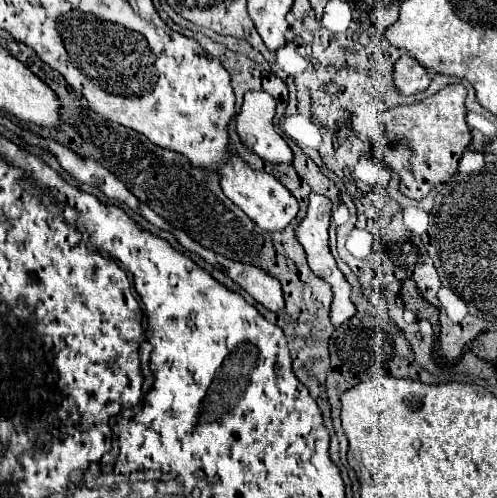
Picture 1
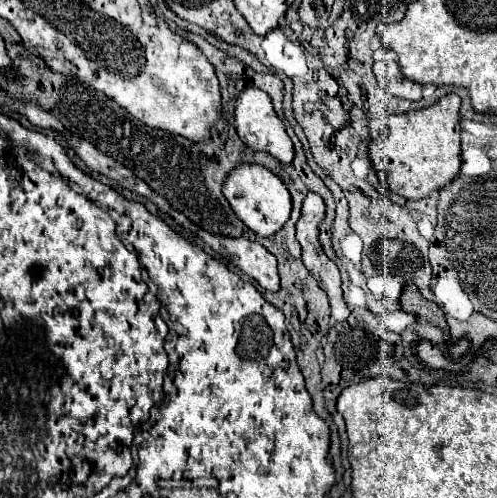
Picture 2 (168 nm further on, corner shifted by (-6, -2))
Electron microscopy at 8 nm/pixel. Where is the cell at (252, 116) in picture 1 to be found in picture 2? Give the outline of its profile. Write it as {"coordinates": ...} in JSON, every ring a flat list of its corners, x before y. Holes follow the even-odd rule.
{"coordinates":[[248,87,244,89,238,99,236,99,236,109,234,109,234,125,238,131,238,137,242,139,242,143,246,143,250,149,254,151,266,151,270,153,274,159,278,159,280,163,292,163,294,159,294,145,292,139,286,133,284,123,280,121,280,117,276,115,272,101,266,93,262,93,262,89,254,89]]}

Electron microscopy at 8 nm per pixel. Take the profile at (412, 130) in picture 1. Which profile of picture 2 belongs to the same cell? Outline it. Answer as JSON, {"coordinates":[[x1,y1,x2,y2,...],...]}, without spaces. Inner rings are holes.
{"coordinates":[[450,93,438,99,434,105,424,109,414,109,404,115,392,115,388,121,386,131,382,131,378,137,370,139,368,143,368,157,372,161,372,167,376,169,380,181,394,193,406,197,406,199,424,199,434,189,442,189,448,183,454,181,454,177,460,171,460,97]]}

